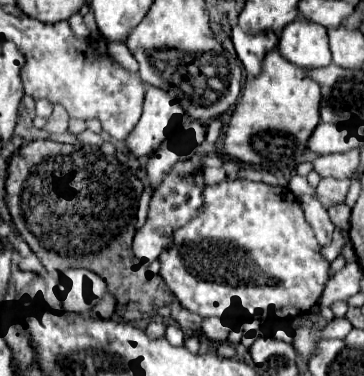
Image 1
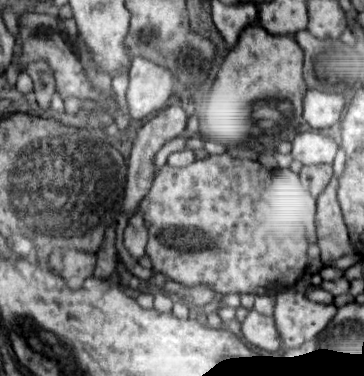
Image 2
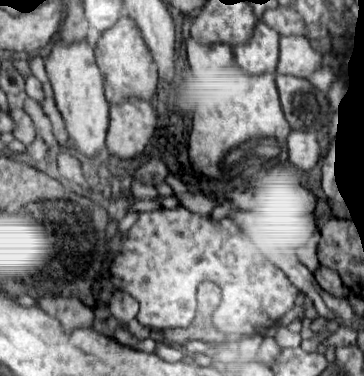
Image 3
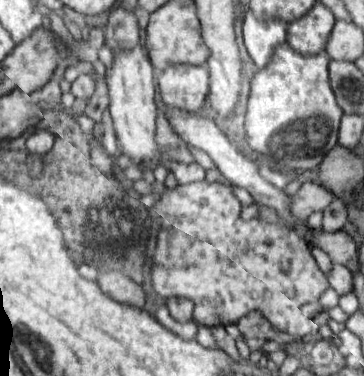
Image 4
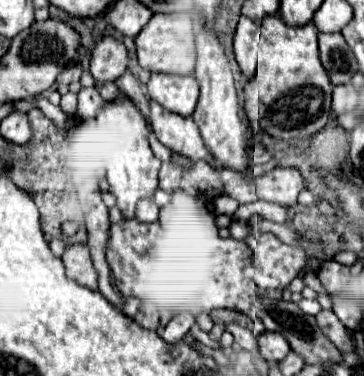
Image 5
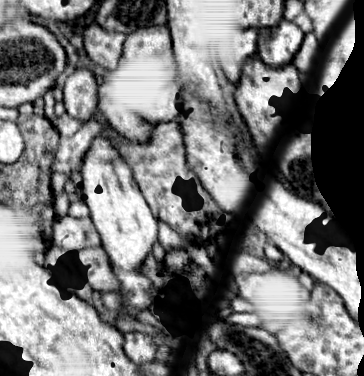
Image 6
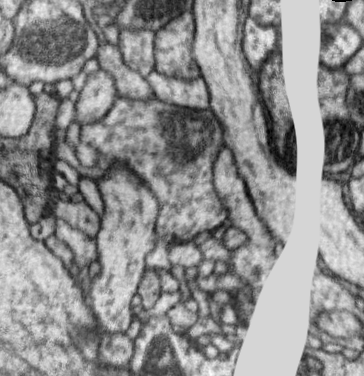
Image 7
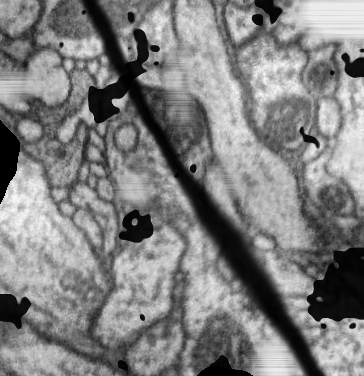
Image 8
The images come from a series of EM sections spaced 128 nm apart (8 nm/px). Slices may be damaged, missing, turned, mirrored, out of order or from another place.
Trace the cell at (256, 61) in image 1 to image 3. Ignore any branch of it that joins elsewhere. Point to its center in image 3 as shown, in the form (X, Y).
(209, 62)

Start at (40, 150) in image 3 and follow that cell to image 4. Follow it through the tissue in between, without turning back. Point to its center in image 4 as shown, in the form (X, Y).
(83, 88)

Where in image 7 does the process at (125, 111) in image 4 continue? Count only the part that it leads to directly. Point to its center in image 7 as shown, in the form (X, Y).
(126, 239)

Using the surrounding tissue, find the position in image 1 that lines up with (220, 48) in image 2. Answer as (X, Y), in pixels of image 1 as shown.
(238, 71)

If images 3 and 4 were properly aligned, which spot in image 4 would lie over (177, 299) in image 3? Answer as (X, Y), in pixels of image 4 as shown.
(232, 295)

